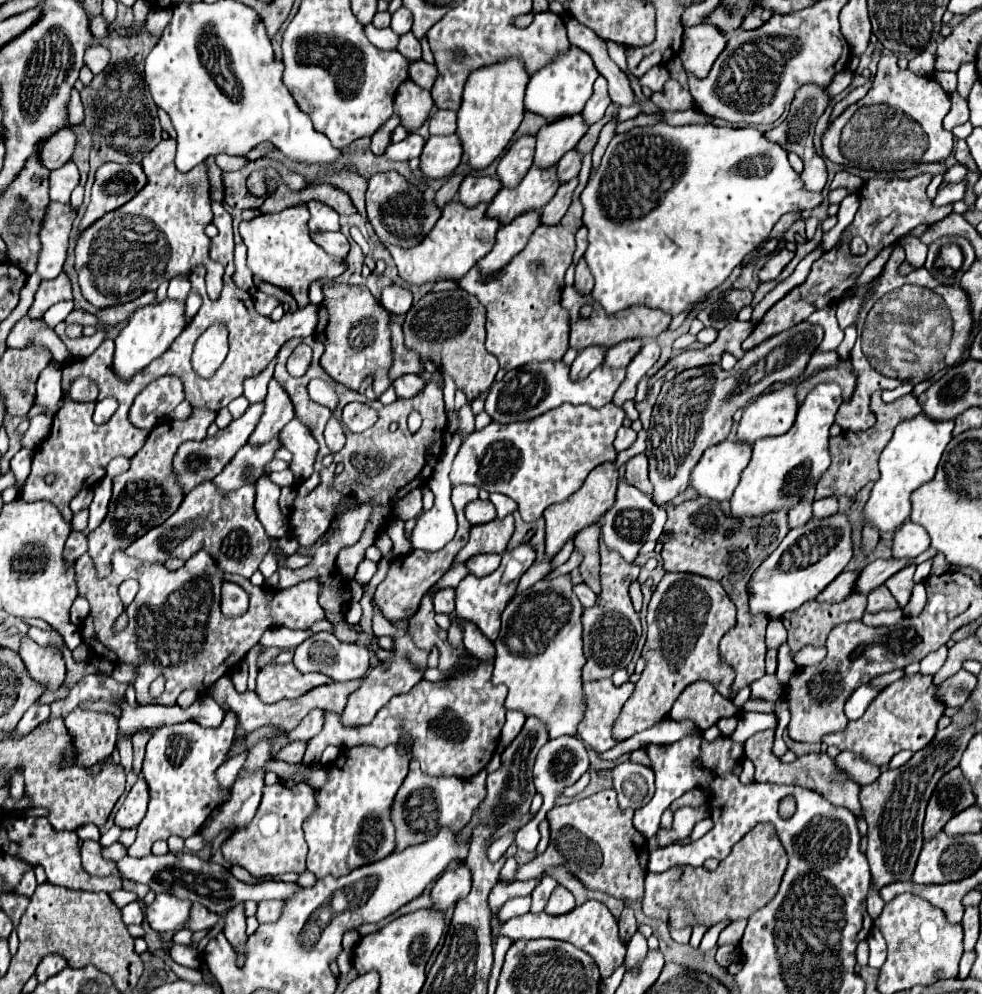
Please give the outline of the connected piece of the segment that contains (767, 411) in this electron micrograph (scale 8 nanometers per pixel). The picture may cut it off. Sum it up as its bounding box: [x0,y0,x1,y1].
[738,386,796,444]

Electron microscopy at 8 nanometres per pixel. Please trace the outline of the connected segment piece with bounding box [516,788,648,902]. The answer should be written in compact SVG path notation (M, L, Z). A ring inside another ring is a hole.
M612 788L568 806L552 808L546 814L546 820L550 822L550 844L546 852L524 866L518 866L516 878L542 878L548 868L564 866L588 890L602 890L618 900L642 902L644 876L648 872L648 844L634 828L632 816L634 812L618 808L616 792Z

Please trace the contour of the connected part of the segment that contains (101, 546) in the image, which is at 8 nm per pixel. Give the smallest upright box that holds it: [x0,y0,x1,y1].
[86,408,216,576]

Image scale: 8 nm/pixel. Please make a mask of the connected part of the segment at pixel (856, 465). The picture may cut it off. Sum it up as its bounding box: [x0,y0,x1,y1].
[820,392,920,496]

